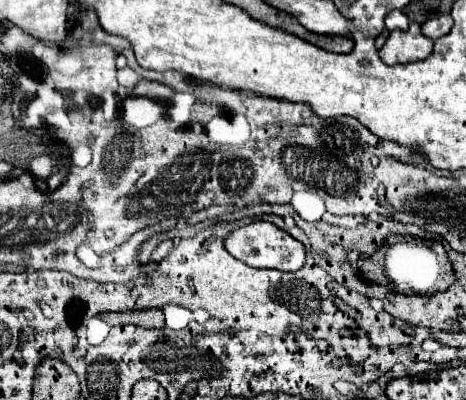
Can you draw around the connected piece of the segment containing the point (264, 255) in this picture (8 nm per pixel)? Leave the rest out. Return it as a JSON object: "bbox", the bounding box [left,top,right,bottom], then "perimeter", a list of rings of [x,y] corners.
{"bbox":[226,220,306,272],"perimeter":[[[262,220],[234,230],[226,238],[226,250],[234,258],[242,260],[244,264],[248,264],[252,268],[274,268],[280,272],[296,272],[306,264],[306,246],[302,242],[298,242],[296,238],[292,238],[282,228],[278,228],[270,222],[262,222]]]}

